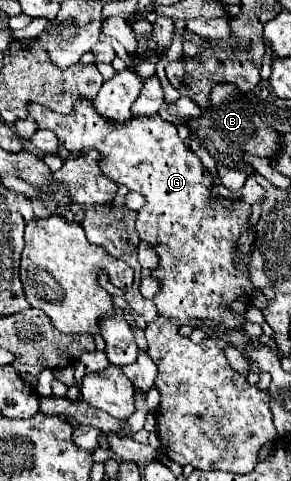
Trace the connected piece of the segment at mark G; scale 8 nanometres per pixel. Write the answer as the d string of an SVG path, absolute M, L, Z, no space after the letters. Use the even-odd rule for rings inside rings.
M77 100L75 108L71 114L63 116L57 112L51 112L49 108L43 108L41 104L27 104L29 116L37 122L39 128L53 130L67 150L81 152L81 150L95 150L101 154L101 160L97 162L99 168L107 178L111 178L115 184L125 184L129 190L135 190L147 198L145 206L137 210L137 234L141 240L151 244L157 254L159 254L159 268L151 272L153 278L161 282L161 292L153 298L157 310L161 316L169 320L179 320L179 322L191 322L191 320L201 320L207 326L213 326L221 322L223 326L229 328L229 334L217 332L225 342L233 346L245 346L249 338L237 330L239 324L245 322L243 312L247 308L249 296L255 292L255 288L249 282L247 274L247 264L251 258L251 244L255 240L255 232L247 230L247 220L251 214L249 204L239 202L237 196L233 198L233 208L225 210L219 202L217 196L211 190L211 174L207 168L201 164L201 160L187 148L187 144L179 138L177 128L163 120L159 114L155 116L131 116L125 122L113 122L113 120L103 120L95 112L93 100ZM235 242L239 242L239 252L241 252L241 262L233 264L233 248Z

